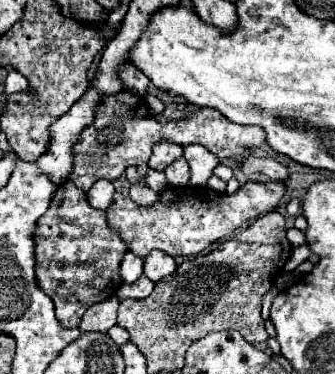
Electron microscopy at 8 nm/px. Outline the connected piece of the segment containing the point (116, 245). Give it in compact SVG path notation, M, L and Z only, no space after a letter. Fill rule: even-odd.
M64 181L50 209L36 227L36 279L56 305L56 317L64 327L78 327L84 311L112 295L122 285L120 261L128 251L126 243L106 223L106 211L90 207L86 193Z

